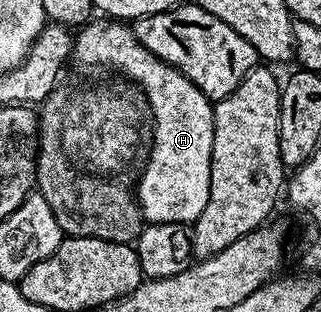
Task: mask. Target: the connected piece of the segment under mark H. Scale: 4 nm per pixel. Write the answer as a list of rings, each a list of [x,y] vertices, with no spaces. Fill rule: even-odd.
[[[121,20],[90,21],[76,31],[72,61],[89,70],[118,70],[122,79],[140,87],[153,110],[153,145],[135,187],[135,197],[146,223],[192,224],[207,208],[213,163],[214,103],[173,66],[155,56]]]

